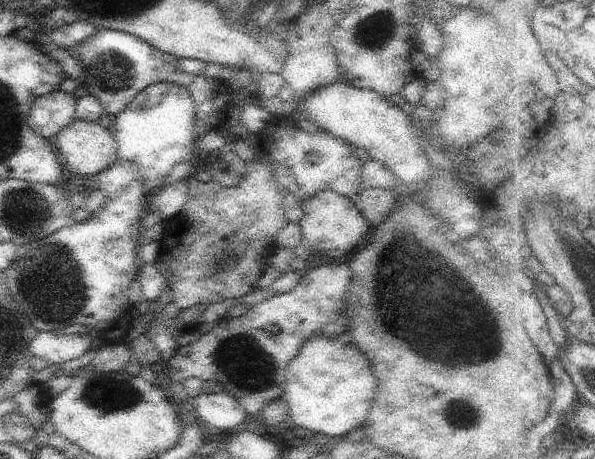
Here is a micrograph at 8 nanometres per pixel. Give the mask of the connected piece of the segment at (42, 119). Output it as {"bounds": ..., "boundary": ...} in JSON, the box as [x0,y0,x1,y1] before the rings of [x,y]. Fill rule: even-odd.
{"bounds":[28,90,78,140],"boundary":[[[54,90],[32,104],[28,123],[42,139],[53,140],[74,121],[78,100],[72,93]]]}

